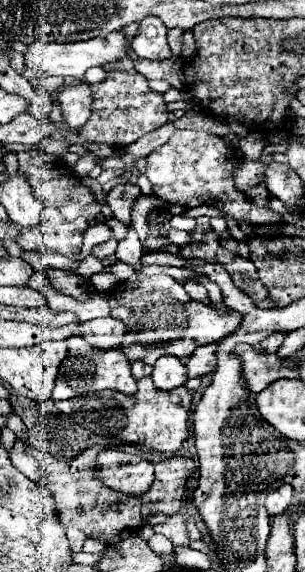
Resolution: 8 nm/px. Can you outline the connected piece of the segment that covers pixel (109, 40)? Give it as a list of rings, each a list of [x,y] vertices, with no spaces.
[[[111,32],[109,36],[85,40],[85,42],[35,42],[29,46],[25,56],[25,66],[31,68],[37,76],[61,76],[61,78],[83,78],[85,72],[93,66],[105,66],[109,62],[121,60],[131,50],[131,40],[123,32]]]

